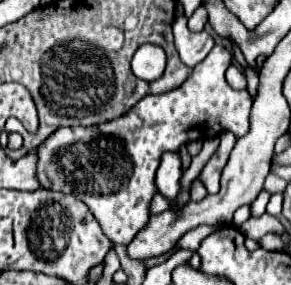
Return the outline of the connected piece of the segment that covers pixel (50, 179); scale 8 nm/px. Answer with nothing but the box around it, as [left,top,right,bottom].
[38,44,252,244]

